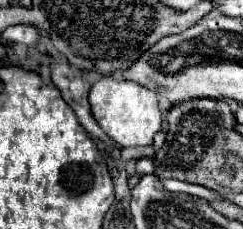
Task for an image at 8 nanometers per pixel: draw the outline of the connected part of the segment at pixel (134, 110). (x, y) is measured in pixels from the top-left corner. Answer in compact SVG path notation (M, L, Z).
M103 77L89 91L91 113L101 125L101 129L117 141L121 147L137 147L137 145L153 145L155 133L163 125L159 99L155 91L141 87L139 83L119 79L119 77Z

